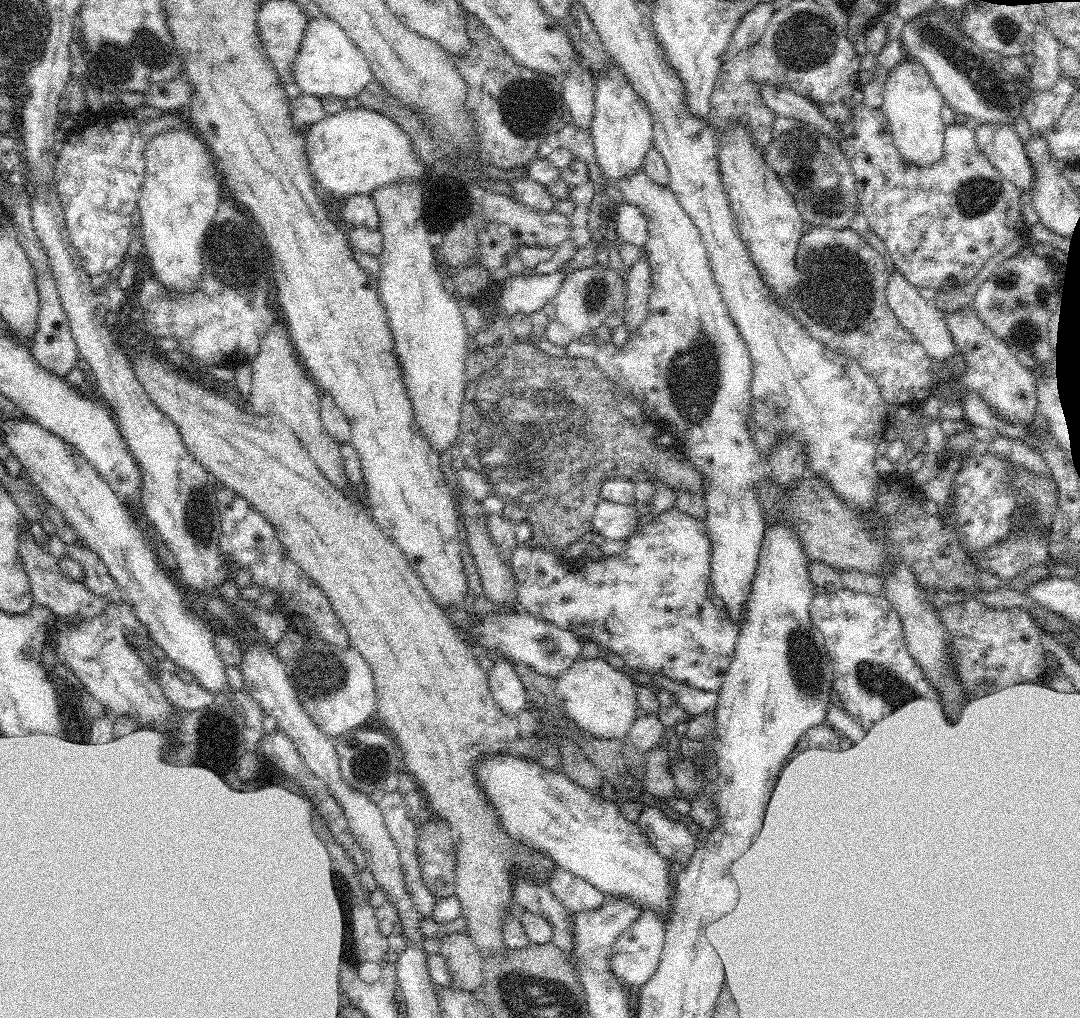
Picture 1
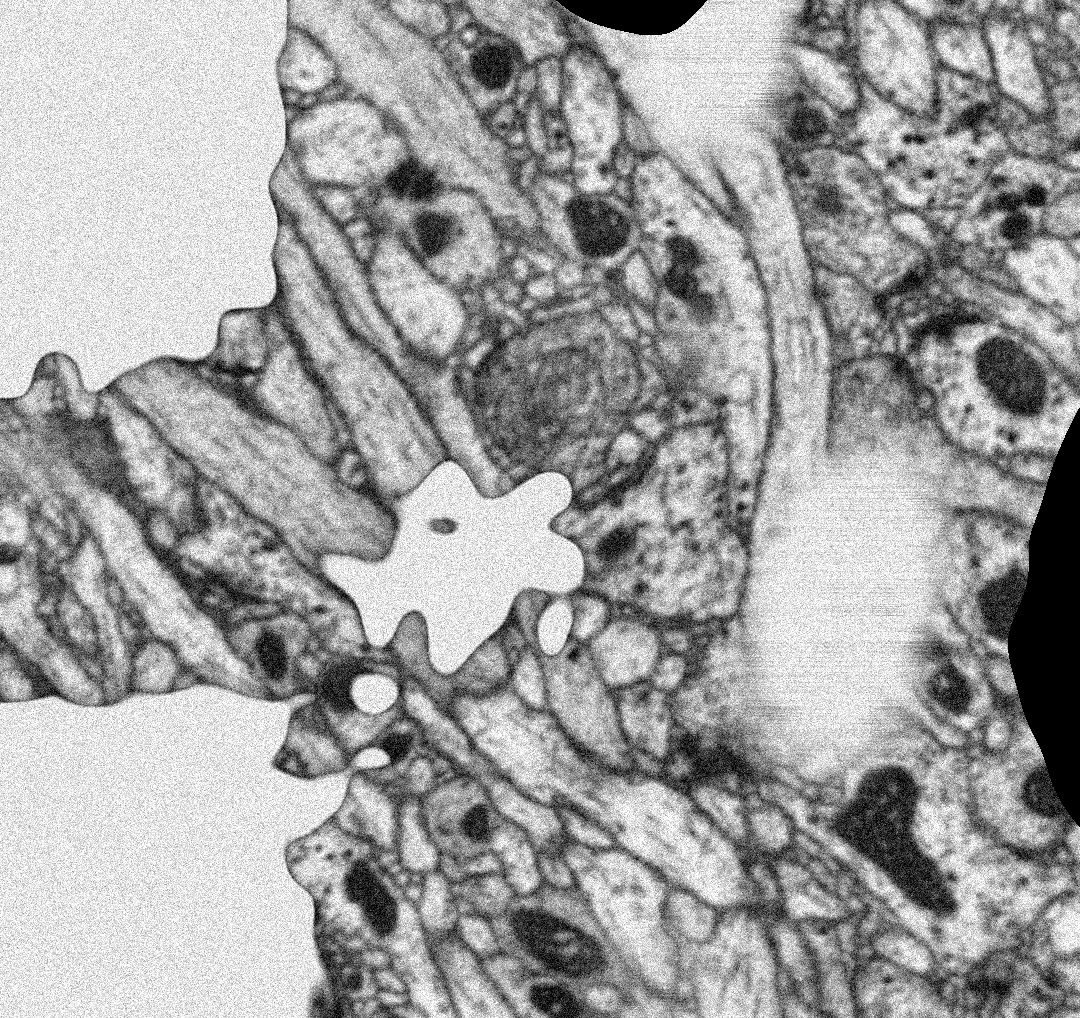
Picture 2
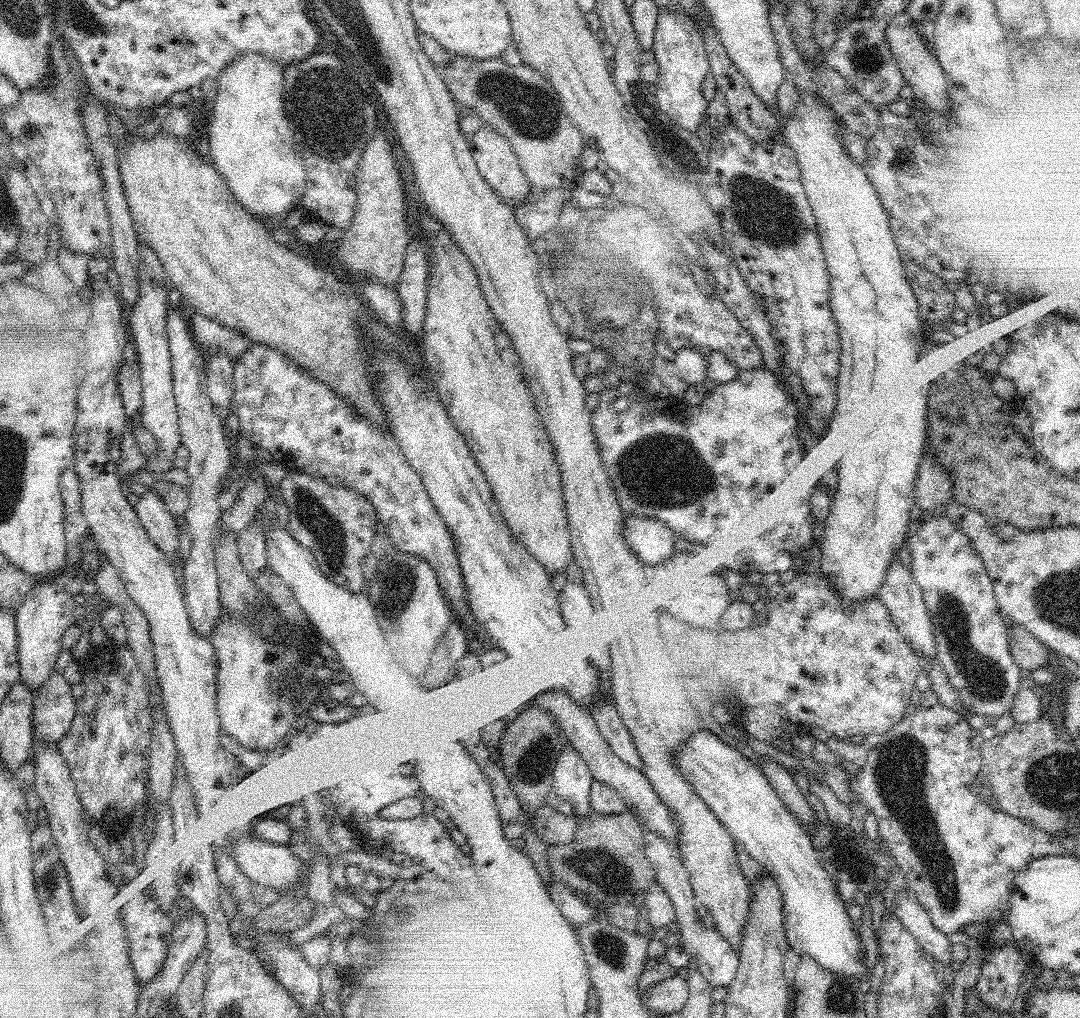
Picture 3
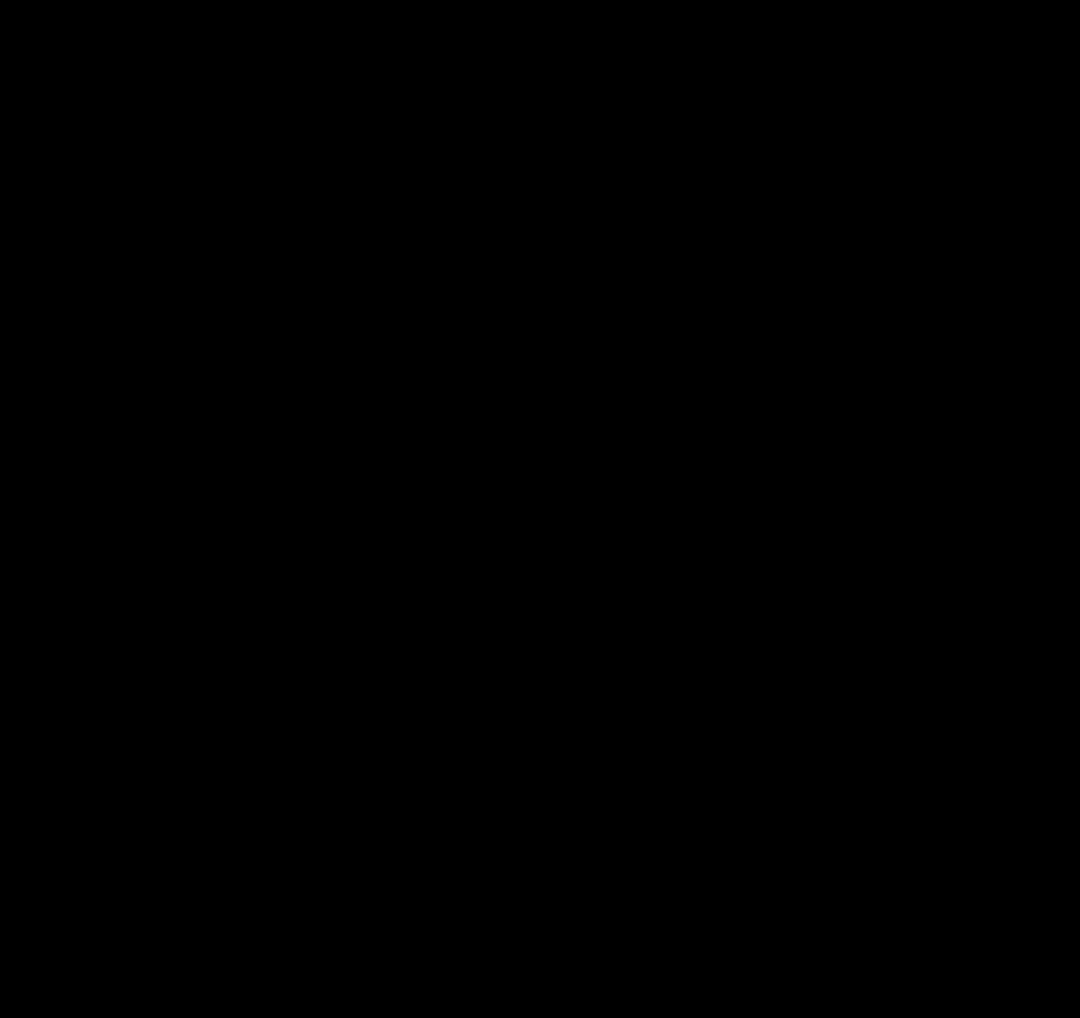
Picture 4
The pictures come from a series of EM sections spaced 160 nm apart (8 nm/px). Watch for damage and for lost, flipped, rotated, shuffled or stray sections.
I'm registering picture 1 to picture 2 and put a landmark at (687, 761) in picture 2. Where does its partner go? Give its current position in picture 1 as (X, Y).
(661, 814)

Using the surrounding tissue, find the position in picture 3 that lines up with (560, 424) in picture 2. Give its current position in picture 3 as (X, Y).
(620, 321)

